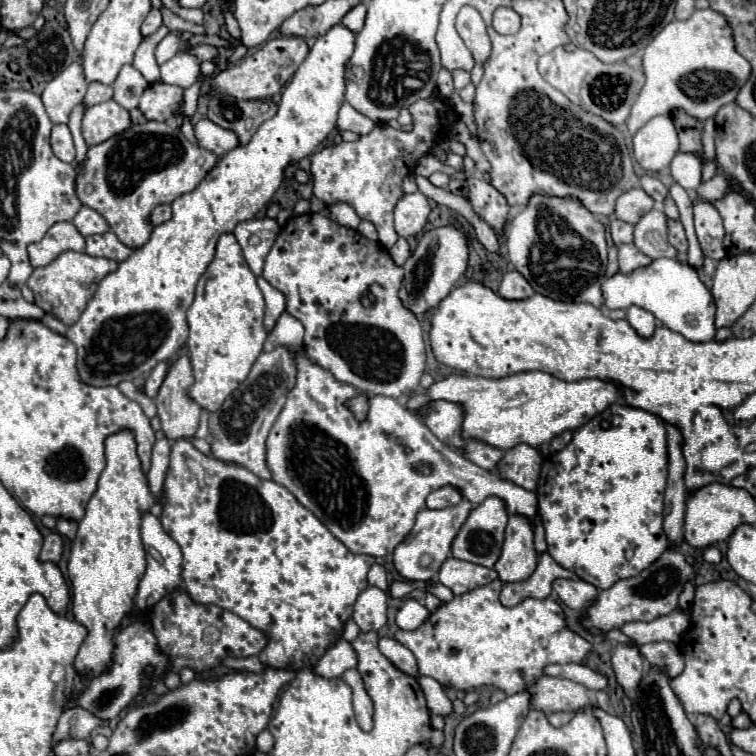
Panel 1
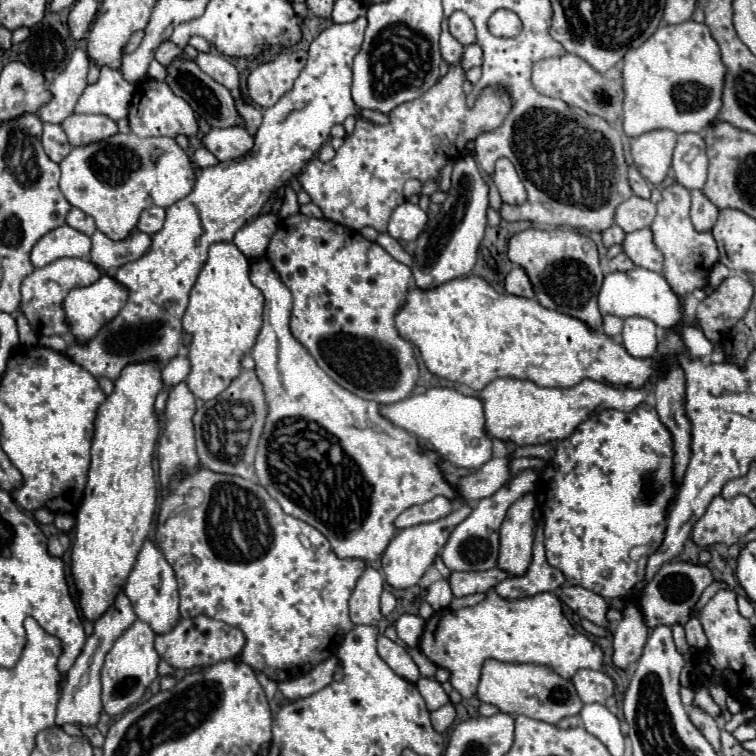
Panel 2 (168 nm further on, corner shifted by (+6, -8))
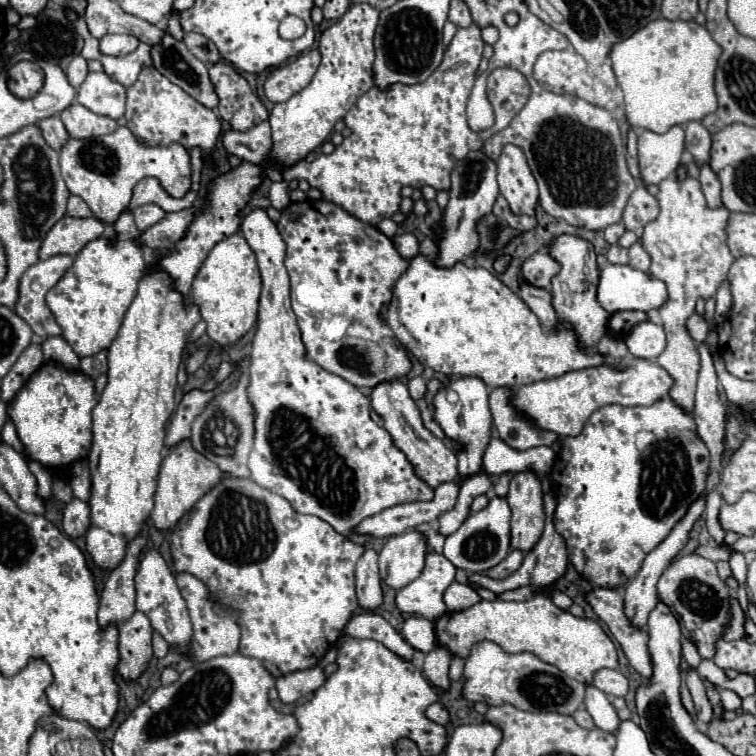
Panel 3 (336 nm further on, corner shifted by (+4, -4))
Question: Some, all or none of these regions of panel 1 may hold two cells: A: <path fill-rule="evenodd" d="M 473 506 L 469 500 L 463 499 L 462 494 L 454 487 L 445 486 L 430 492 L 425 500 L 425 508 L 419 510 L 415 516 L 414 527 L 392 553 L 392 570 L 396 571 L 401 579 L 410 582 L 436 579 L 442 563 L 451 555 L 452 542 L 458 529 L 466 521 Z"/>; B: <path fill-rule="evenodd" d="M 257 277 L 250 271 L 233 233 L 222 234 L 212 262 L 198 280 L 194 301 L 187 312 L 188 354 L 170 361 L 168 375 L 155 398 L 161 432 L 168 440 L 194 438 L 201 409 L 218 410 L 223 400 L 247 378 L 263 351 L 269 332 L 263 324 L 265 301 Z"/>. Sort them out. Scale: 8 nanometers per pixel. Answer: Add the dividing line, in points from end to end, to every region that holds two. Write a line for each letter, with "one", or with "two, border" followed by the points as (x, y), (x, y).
A: two, border (462, 499), (453, 505), (439, 509), (425, 508)
B: two, border (188, 354), (194, 381), (187, 393), (201, 408)

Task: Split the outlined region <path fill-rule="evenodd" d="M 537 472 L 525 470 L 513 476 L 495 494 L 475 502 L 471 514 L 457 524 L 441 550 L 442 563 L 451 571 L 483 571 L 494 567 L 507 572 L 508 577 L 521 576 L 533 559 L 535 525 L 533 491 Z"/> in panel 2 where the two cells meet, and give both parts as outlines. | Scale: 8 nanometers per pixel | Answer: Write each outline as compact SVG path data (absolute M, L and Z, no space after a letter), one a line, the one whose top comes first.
M525 470L513 476L508 484L502 486L495 494L475 502L471 514L463 522L457 524L441 550L442 563L451 571L483 571L497 567L499 553L499 530L508 508L524 496L533 493L537 472Z
M528 493L518 498L502 521L499 530L499 553L497 567L507 572L508 577L521 576L528 570L533 559L533 542L535 538L535 525L533 520L534 507L537 505L534 494Z

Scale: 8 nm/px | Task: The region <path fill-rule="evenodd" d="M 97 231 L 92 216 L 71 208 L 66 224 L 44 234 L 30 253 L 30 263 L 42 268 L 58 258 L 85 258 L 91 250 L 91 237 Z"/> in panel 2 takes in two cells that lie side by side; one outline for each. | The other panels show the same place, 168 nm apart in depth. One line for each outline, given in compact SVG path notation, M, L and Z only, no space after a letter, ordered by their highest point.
M71 208L66 217L66 224L89 237L92 237L92 234L97 231L92 216L78 208Z
M64 224L44 234L30 253L30 263L35 269L42 268L58 258L89 257L91 237Z

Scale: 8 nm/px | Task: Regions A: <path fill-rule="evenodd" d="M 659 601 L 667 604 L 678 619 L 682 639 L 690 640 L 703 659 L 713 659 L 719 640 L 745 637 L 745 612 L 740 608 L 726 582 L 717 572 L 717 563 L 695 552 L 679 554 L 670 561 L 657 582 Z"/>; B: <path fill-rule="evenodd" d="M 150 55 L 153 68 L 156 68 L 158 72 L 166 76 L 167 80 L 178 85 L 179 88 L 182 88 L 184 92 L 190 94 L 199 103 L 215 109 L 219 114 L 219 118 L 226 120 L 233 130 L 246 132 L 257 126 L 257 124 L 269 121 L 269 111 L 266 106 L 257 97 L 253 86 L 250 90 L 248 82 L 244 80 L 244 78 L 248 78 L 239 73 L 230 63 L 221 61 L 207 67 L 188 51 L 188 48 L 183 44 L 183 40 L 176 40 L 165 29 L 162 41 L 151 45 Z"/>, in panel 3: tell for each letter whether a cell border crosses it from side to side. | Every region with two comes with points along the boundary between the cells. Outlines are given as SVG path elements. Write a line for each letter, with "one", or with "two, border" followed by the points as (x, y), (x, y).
A: two, border (733, 595), (730, 599), (729, 623), (723, 631), (723, 638)
B: two, border (208, 67), (208, 77), (218, 101), (216, 109)

